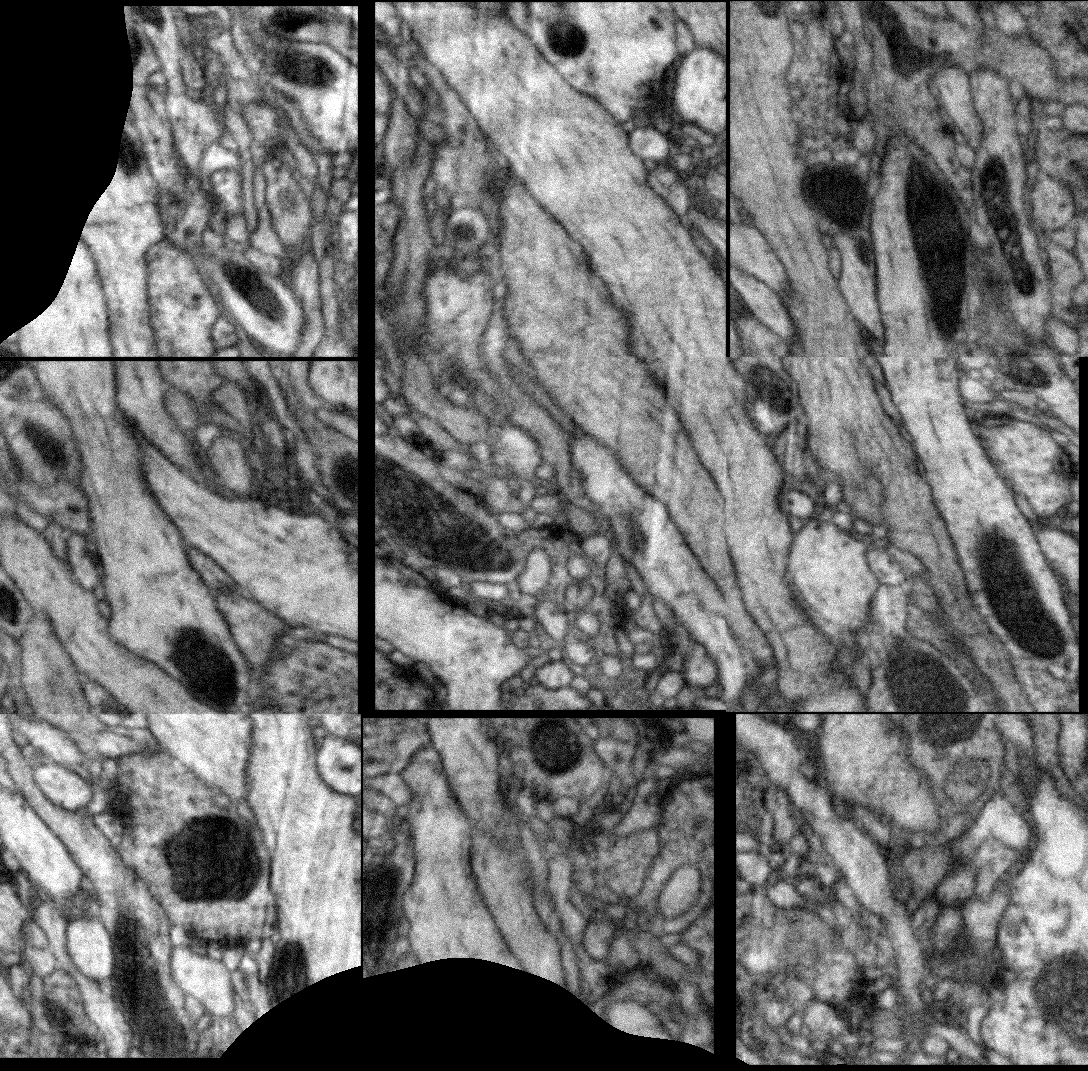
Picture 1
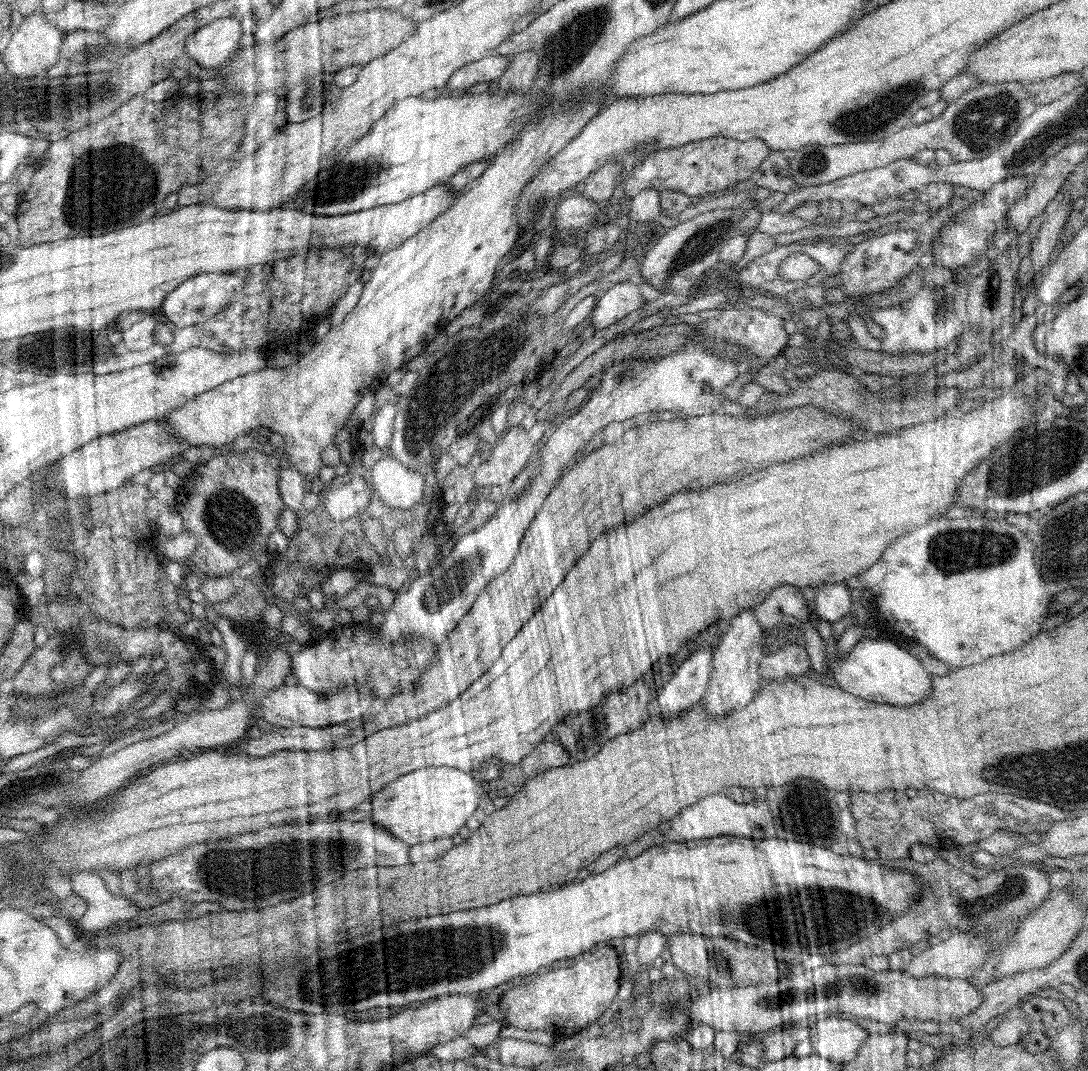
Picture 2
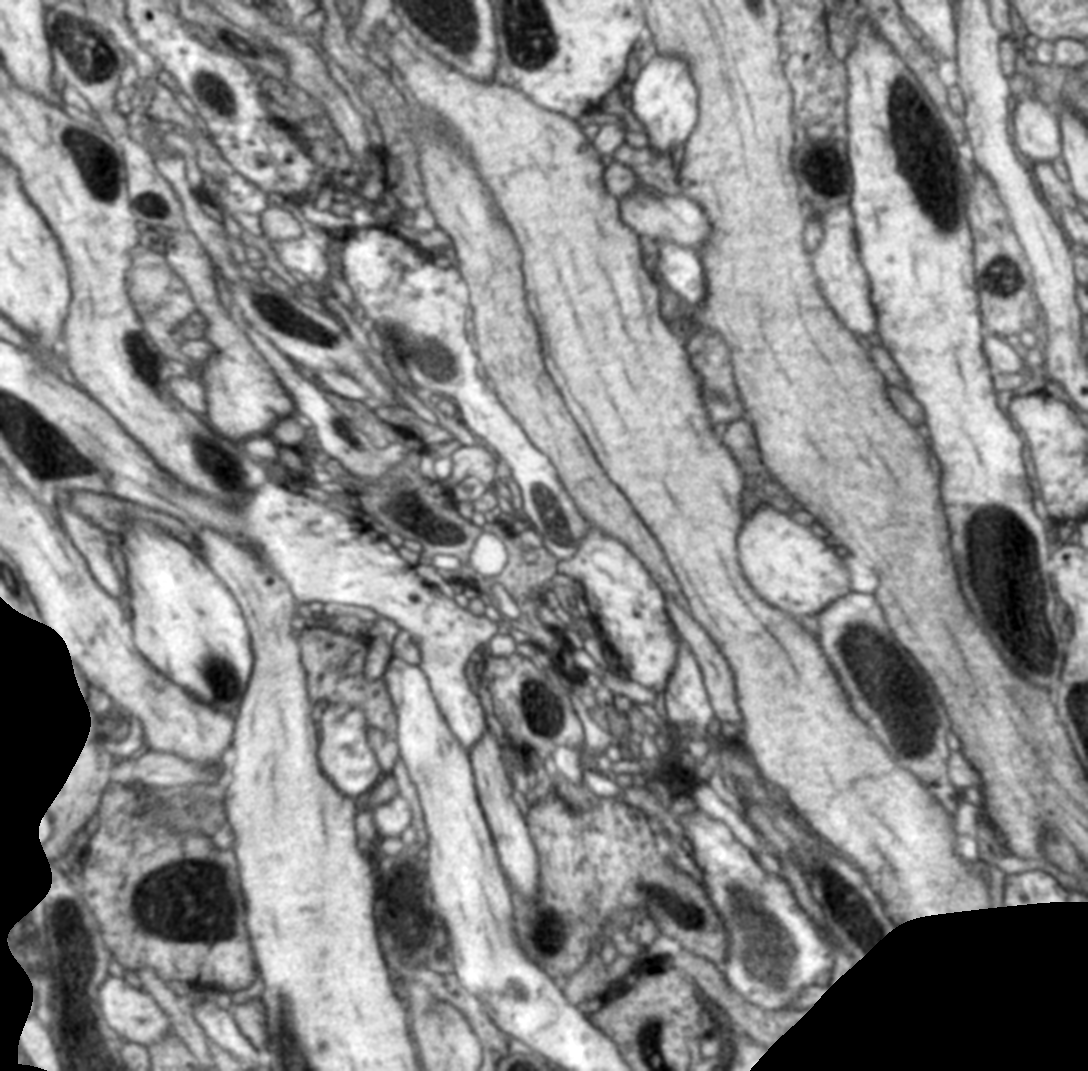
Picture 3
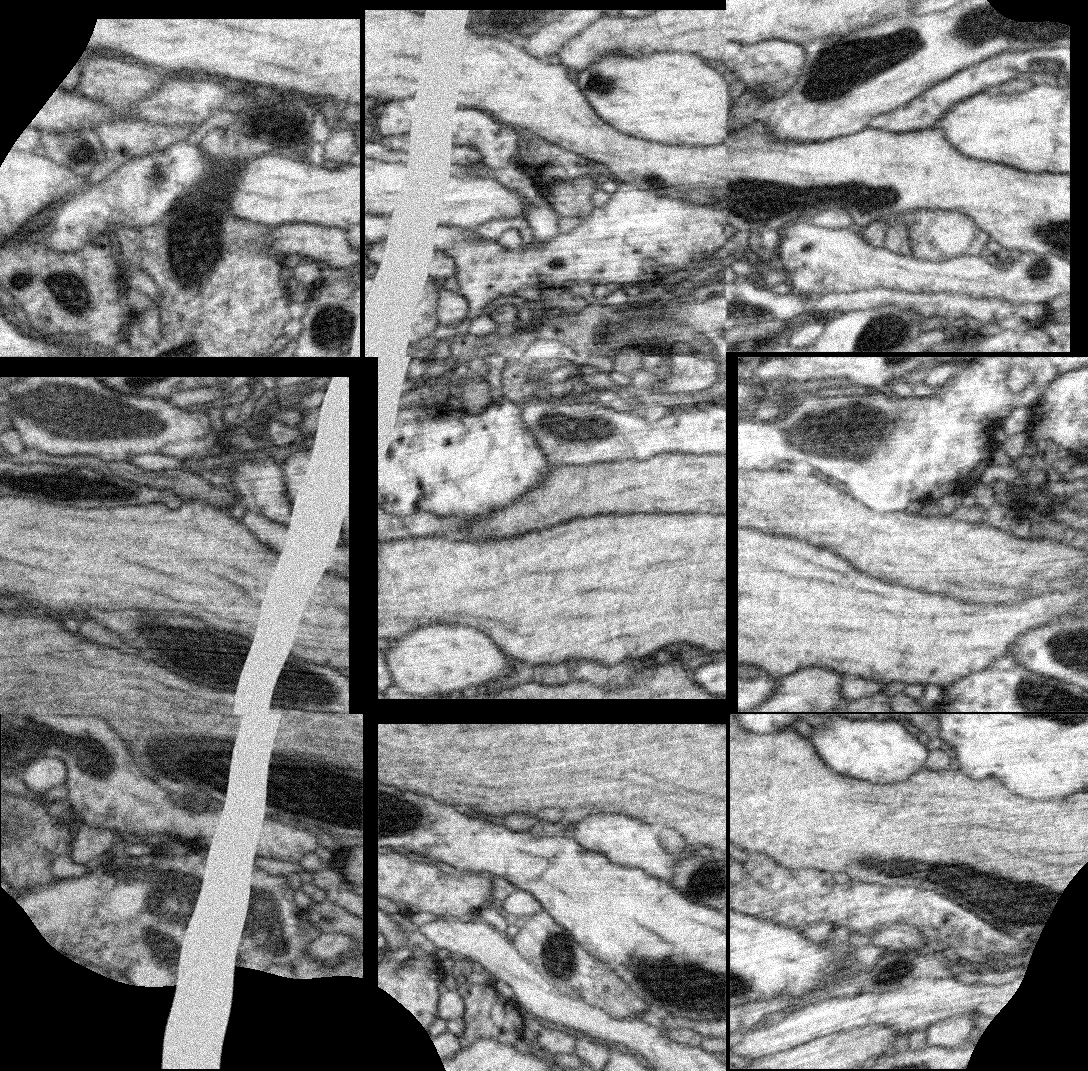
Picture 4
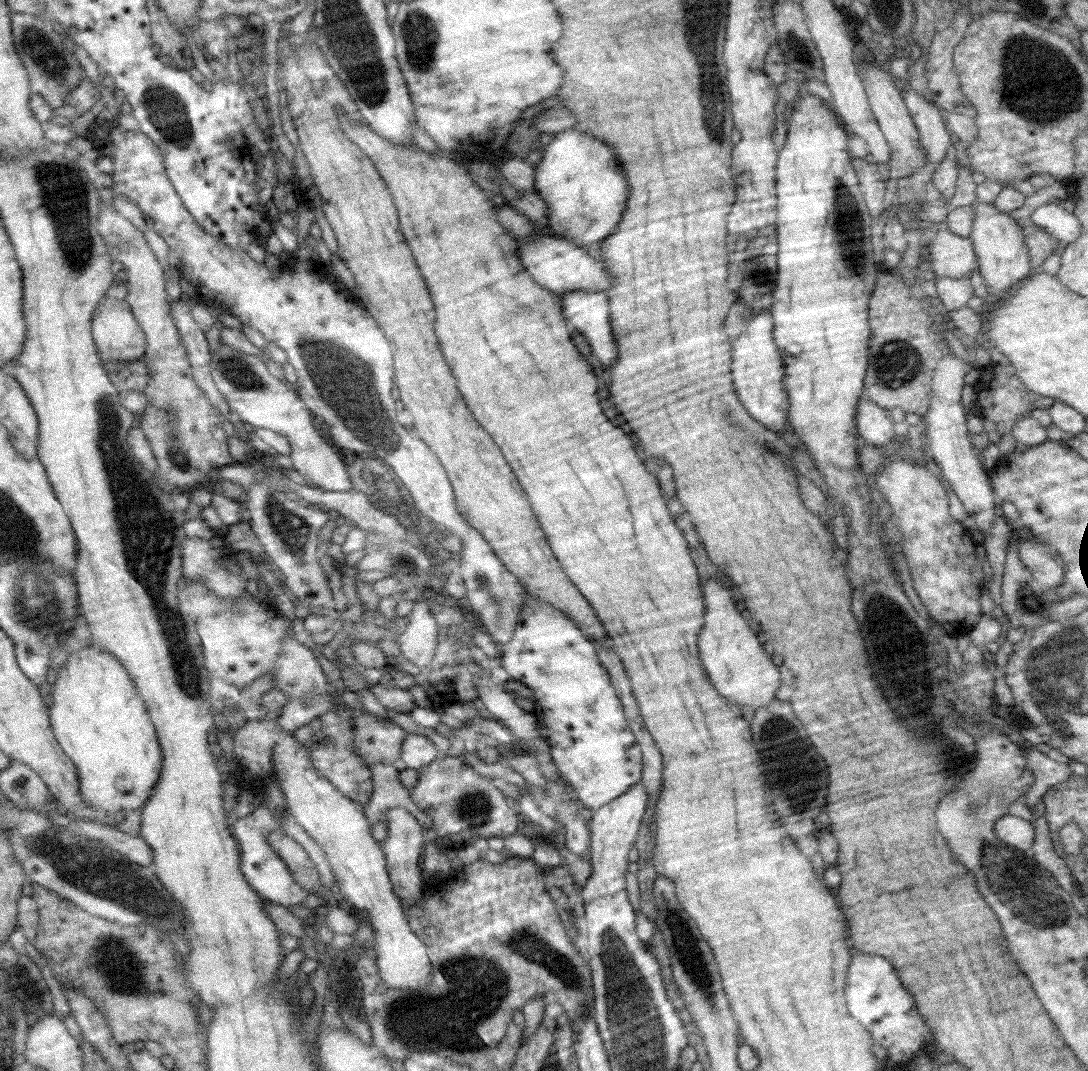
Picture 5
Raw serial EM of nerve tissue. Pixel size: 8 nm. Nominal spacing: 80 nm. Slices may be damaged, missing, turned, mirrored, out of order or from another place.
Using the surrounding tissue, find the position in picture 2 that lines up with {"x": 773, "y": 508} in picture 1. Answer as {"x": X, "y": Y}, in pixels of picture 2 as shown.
{"x": 481, "y": 748}

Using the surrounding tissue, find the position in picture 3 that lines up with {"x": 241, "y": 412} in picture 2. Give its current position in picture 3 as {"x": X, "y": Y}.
{"x": 457, "y": 685}

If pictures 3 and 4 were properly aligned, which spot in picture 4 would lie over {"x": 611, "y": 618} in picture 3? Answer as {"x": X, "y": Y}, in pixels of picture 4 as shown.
{"x": 434, "y": 433}

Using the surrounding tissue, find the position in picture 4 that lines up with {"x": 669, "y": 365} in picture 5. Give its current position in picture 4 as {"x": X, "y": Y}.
{"x": 668, "y": 758}

